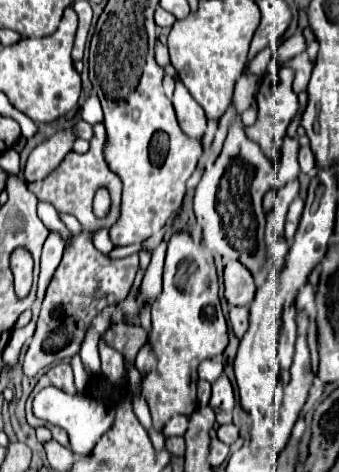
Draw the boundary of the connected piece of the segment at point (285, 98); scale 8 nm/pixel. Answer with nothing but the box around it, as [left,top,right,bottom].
[246,68,298,166]

